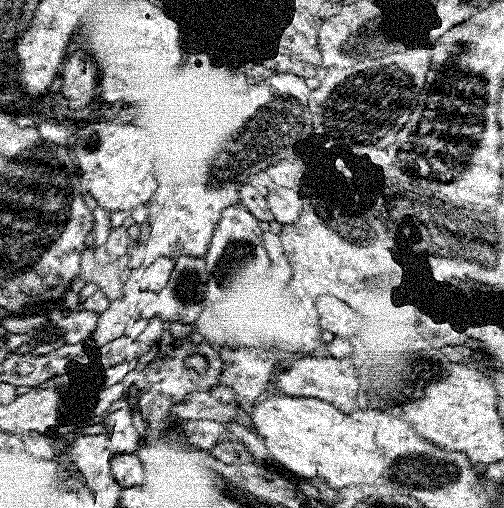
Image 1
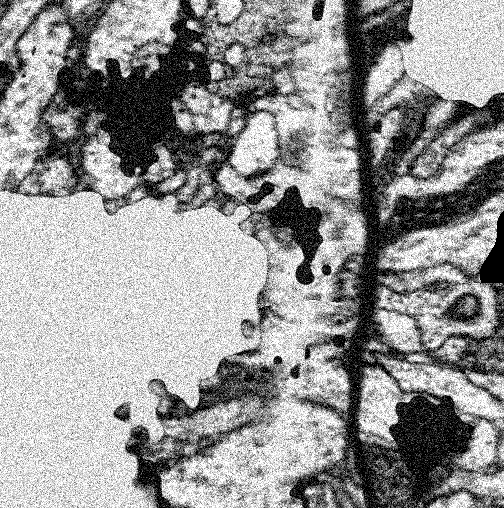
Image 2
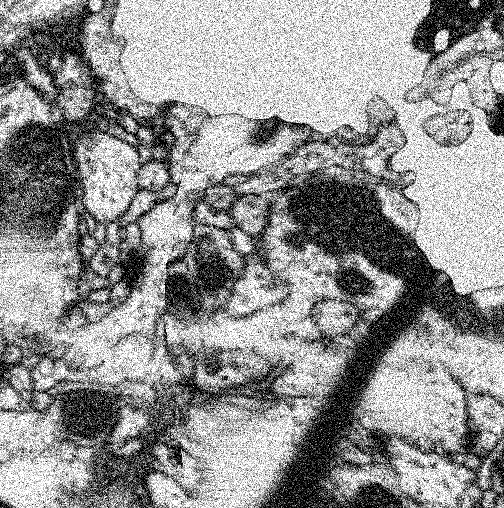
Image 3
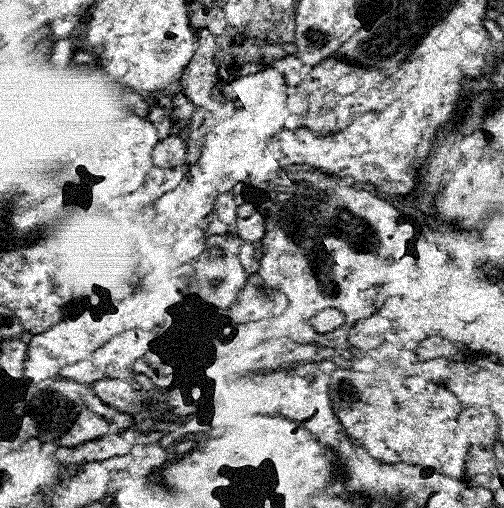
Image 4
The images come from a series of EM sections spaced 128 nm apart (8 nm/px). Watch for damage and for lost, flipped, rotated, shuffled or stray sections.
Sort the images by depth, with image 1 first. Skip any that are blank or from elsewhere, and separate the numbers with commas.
1, 3, 4, 2

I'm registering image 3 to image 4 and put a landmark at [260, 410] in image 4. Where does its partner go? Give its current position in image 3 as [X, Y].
[314, 393]

